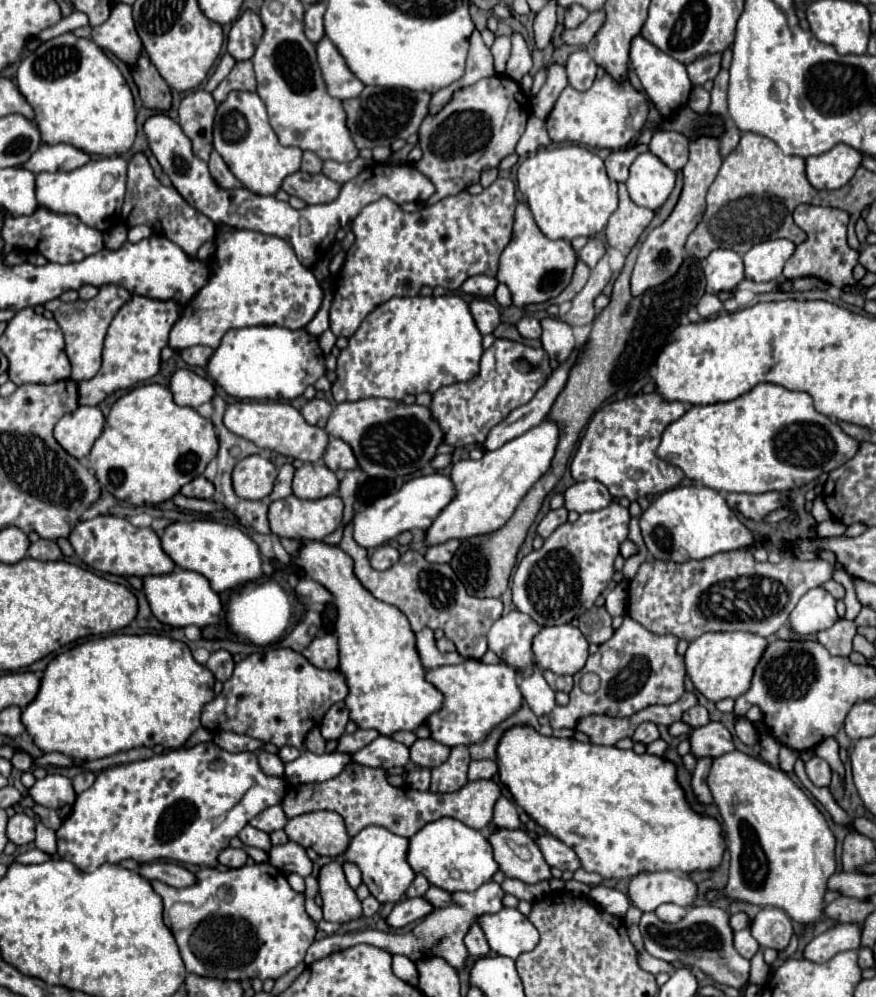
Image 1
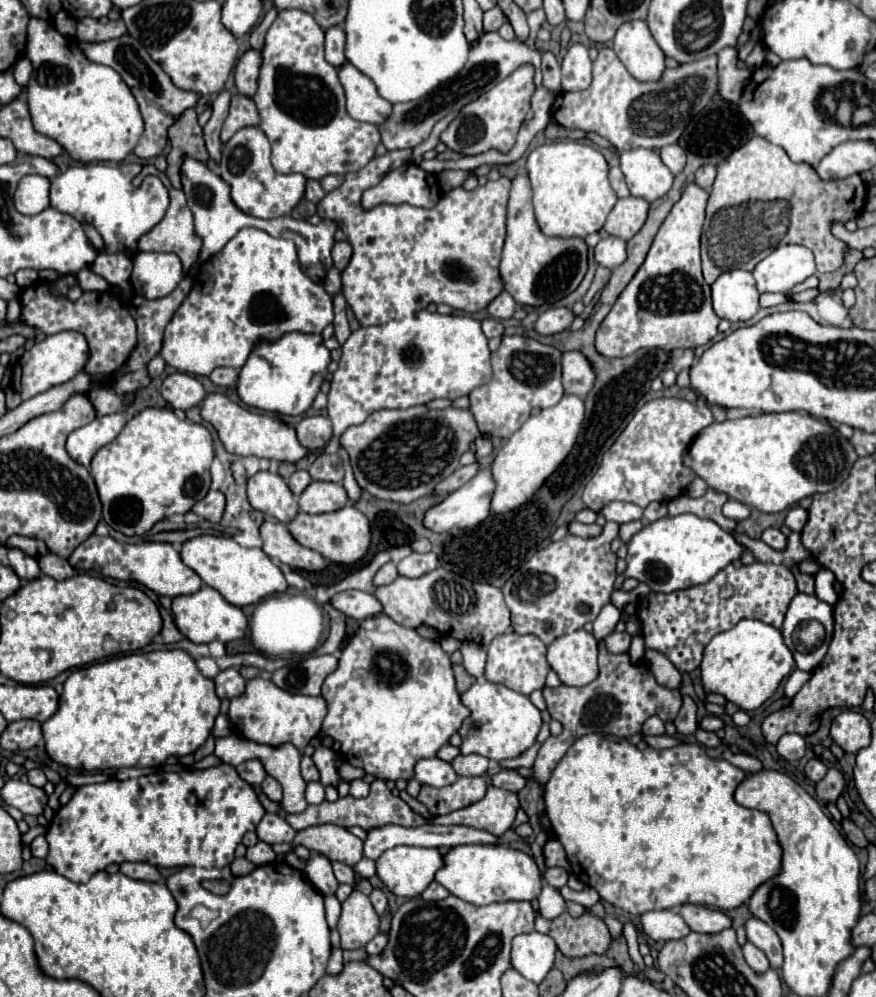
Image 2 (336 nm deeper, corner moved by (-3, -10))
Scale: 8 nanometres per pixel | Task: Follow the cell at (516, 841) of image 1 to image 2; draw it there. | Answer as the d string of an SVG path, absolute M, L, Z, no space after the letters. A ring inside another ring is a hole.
M550 867L546 873L544 873L544 879L554 887L554 889L560 889L568 883L568 871L562 869L562 867Z

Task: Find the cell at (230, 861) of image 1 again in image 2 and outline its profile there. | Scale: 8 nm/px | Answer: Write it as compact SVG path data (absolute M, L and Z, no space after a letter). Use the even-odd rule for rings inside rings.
M258 841L254 847L248 847L246 859L252 861L254 865L266 865L266 863L276 861L276 853L274 853L272 845L268 845L264 841Z

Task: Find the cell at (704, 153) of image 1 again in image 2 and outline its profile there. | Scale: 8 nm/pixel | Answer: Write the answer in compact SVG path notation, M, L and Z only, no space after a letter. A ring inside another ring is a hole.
M690 183L686 187L680 201L672 207L660 231L656 233L656 239L648 251L646 261L642 263L638 273L632 277L632 281L624 287L624 291L618 295L610 313L600 323L598 333L596 333L598 353L606 357L622 357L622 355L632 355L634 351L642 347L664 349L664 351L696 349L700 345L710 343L716 337L720 317L712 309L710 285L704 281L702 269L700 269L700 233L702 233L702 223L704 223L706 201L708 201L708 193L702 191L698 185Z

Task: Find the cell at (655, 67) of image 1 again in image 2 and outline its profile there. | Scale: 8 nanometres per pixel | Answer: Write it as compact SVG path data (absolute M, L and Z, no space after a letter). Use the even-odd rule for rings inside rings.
M628 21L618 27L612 49L624 63L624 67L642 81L654 81L662 77L664 53L654 41L648 25L644 21Z

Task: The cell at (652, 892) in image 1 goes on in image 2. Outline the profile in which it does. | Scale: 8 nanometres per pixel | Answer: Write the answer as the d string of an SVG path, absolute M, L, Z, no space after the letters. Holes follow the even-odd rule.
M682 905L680 915L682 915L682 919L686 919L688 927L696 933L708 933L710 935L710 933L720 933L720 931L732 927L730 917L724 911L712 909L712 907Z

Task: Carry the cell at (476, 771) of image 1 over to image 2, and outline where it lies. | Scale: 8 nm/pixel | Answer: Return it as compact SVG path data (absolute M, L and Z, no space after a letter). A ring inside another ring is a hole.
M502 769L496 775L492 775L492 785L500 787L500 789L508 789L508 791L520 791L526 785L526 779L514 771L514 769Z

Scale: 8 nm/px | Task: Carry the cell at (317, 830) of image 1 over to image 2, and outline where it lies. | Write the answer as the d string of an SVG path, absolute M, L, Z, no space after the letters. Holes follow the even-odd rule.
M318 825L296 833L294 845L304 845L314 853L326 855L330 861L340 861L354 867L362 859L362 839L344 827Z

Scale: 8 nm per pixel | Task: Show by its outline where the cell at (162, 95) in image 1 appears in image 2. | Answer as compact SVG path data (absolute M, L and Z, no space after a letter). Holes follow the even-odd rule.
M194 109L184 111L182 117L178 119L178 123L174 123L170 127L168 137L170 137L172 151L166 157L168 159L166 175L168 175L170 183L176 189L182 189L182 183L180 183L180 167L182 167L182 163L184 163L186 157L192 157L192 159L202 161L202 163L210 163L210 155L208 155L206 145L204 145L202 127L198 125L196 111ZM194 129L196 129L196 135L194 135Z

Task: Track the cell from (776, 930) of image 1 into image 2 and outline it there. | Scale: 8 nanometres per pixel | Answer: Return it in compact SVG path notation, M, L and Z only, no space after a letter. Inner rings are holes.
M750 917L744 927L746 927L748 941L754 943L758 949L762 949L766 953L766 957L770 959L772 969L778 971L782 967L782 943L780 943L776 931L756 917Z

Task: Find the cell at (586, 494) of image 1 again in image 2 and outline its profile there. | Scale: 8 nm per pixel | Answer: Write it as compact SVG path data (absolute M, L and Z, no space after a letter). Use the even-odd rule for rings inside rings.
M614 501L608 503L600 513L606 517L606 521L616 521L618 525L622 523L630 523L636 519L642 519L642 507L634 505L634 503L622 503L622 501Z

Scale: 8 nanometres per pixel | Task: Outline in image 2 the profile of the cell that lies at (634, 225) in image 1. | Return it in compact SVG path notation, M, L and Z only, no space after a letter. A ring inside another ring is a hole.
M626 197L618 199L618 203L612 207L604 229L610 235L616 235L620 239L632 239L644 225L648 217L648 201L642 197Z

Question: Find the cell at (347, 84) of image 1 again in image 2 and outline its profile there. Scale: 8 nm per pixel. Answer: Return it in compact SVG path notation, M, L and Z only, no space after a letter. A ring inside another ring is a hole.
M344 63L338 69L338 77L346 91L346 109L356 121L382 125L392 115L392 103L382 99L372 79L354 65Z

